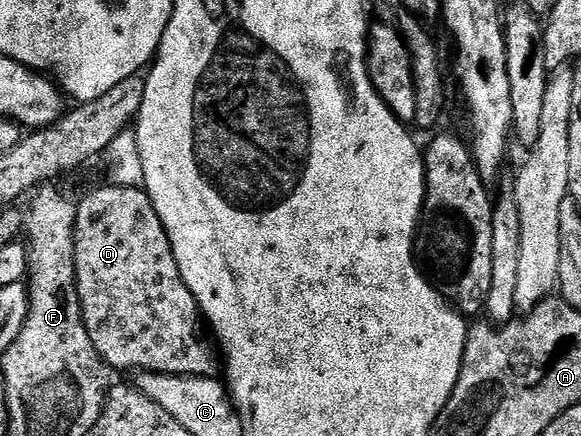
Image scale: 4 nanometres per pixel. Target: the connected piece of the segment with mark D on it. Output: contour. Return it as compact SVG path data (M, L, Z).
M106 187L78 201L75 219L77 290L83 325L89 330L89 338L93 338L97 354L107 363L108 369L115 371L116 368L119 372L218 377L220 357L210 339L207 341L203 336L195 336L201 325L199 303L181 278L177 258L153 202L142 188Z

